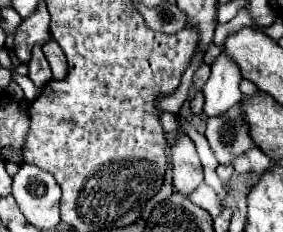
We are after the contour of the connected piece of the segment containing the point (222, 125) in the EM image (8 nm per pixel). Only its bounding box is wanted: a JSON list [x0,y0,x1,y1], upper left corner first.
[206,105,254,165]

